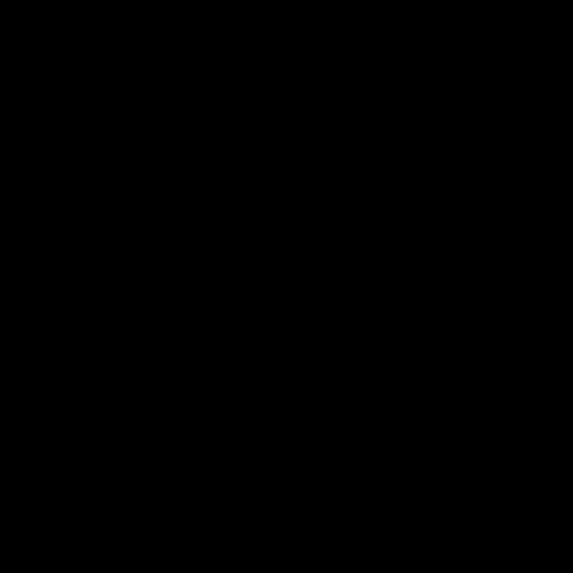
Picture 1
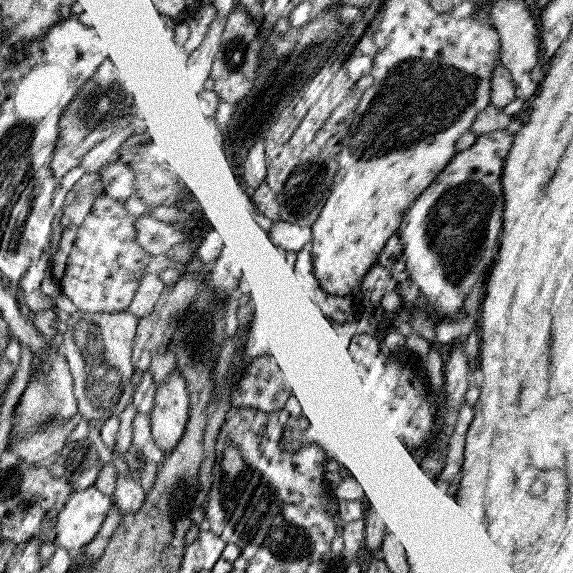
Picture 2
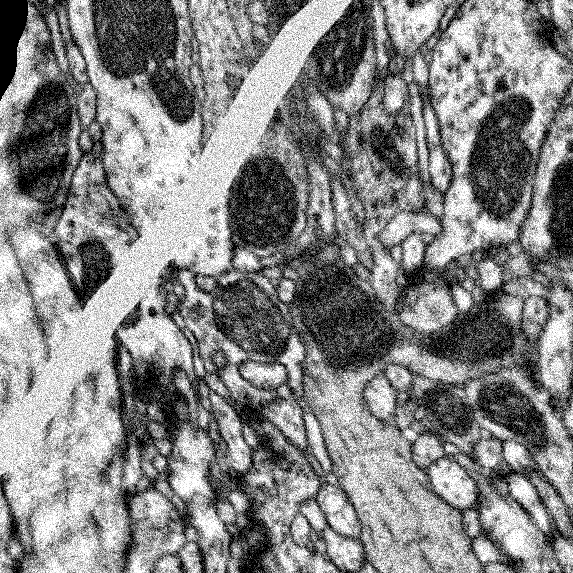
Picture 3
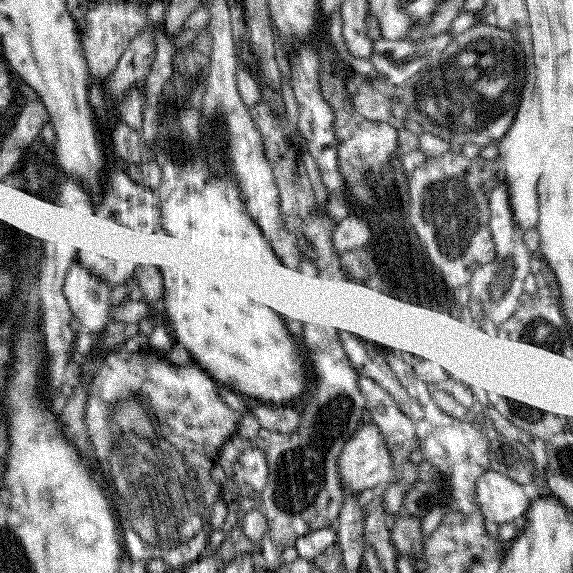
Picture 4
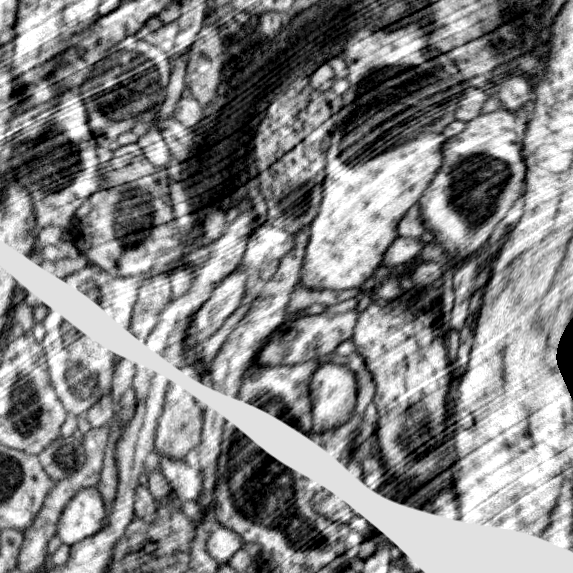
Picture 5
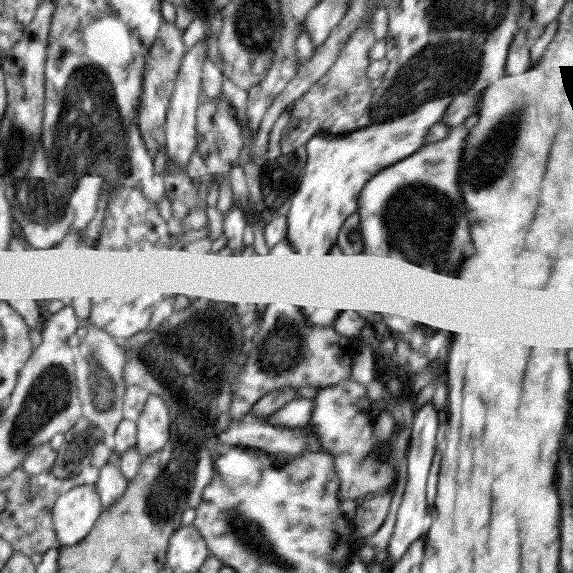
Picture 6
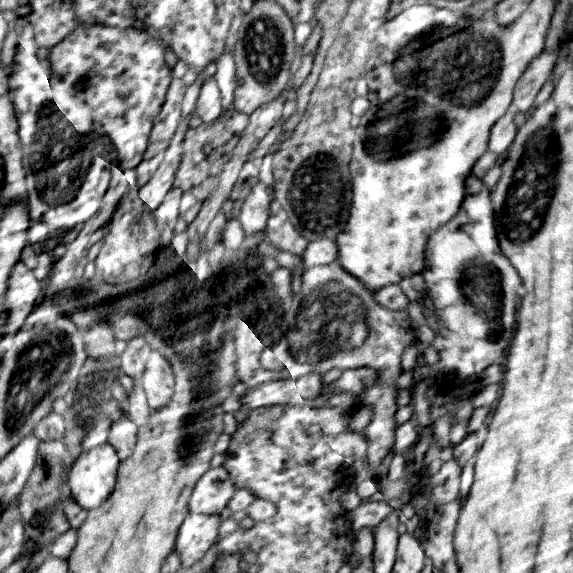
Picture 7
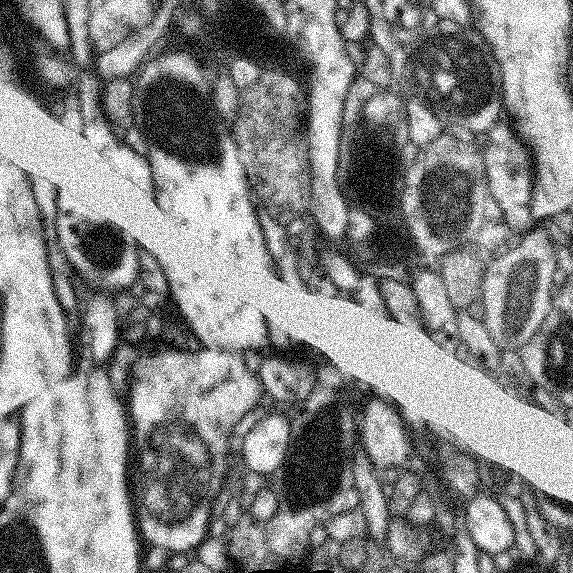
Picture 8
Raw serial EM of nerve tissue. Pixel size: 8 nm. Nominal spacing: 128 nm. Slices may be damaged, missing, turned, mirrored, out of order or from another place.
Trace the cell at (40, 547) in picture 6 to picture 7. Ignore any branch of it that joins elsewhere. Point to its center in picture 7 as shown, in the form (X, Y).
(42, 493)

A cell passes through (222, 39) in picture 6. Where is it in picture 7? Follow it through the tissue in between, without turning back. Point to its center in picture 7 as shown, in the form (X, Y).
(265, 47)

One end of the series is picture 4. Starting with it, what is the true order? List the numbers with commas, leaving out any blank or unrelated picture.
4, 8, 5, 2, 6, 7, 3

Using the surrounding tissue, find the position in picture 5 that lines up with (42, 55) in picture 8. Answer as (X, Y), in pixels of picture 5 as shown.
(545, 67)

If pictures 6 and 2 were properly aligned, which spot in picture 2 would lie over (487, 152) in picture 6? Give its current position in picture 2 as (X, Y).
(519, 154)

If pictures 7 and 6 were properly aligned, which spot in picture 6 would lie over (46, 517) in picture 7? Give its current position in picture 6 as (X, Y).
(33, 539)

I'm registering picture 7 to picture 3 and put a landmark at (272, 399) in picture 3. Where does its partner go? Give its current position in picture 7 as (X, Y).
(285, 386)

